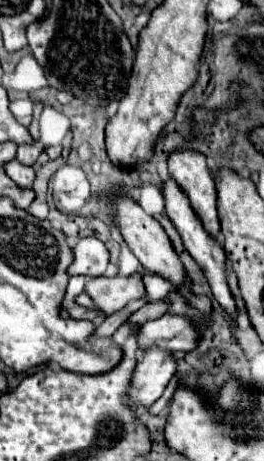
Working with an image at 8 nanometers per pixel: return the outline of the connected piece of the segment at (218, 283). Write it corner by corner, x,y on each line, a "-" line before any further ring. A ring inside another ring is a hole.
168,180
164,182
164,188
162,188
162,194
164,194
164,200
166,200
166,212
170,216
170,220
174,222
176,230
182,234
182,242
186,246
186,250
190,252
190,256
196,260
196,264
202,268
210,288
212,288
212,294
214,298
218,300
218,304
224,308
224,312
228,314
230,320
236,322
238,318
238,308
236,308
236,302
234,302
234,296
230,292
230,286
226,282
226,254
222,250
222,246
212,238
208,236
208,232
202,228
200,220
196,218
196,214
192,212
190,208
190,200
186,198
186,194
180,190
180,186
174,182
174,180

